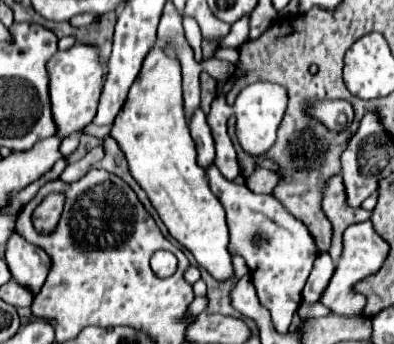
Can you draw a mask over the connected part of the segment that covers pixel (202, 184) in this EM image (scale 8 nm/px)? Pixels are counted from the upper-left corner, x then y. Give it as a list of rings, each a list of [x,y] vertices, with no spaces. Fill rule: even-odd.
[[[155,45],[143,61],[141,73],[131,85],[129,97],[109,135],[117,141],[119,149],[123,149],[133,179],[147,193],[171,237],[191,251],[197,263],[209,271],[211,277],[217,281],[233,279],[235,271],[229,253],[225,211],[209,187],[205,169],[197,165],[195,143],[189,135],[183,111],[181,65],[175,57],[165,55],[159,45]]]

